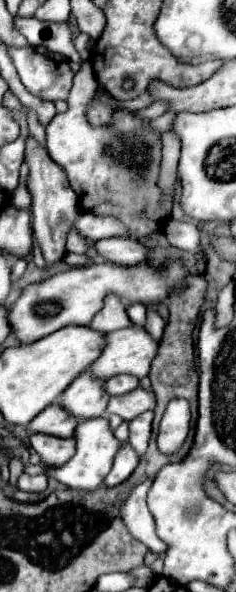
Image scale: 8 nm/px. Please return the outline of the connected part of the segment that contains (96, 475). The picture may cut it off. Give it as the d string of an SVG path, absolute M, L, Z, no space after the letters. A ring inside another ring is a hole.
M93 418L93 420L79 422L77 430L75 430L75 442L77 442L75 456L61 468L45 468L43 464L37 464L37 466L25 466L25 474L43 474L45 472L45 474L57 478L67 488L95 492L97 488L103 486L103 480L113 466L113 456L117 454L117 448L121 448L123 442L113 436L109 422L105 418Z

